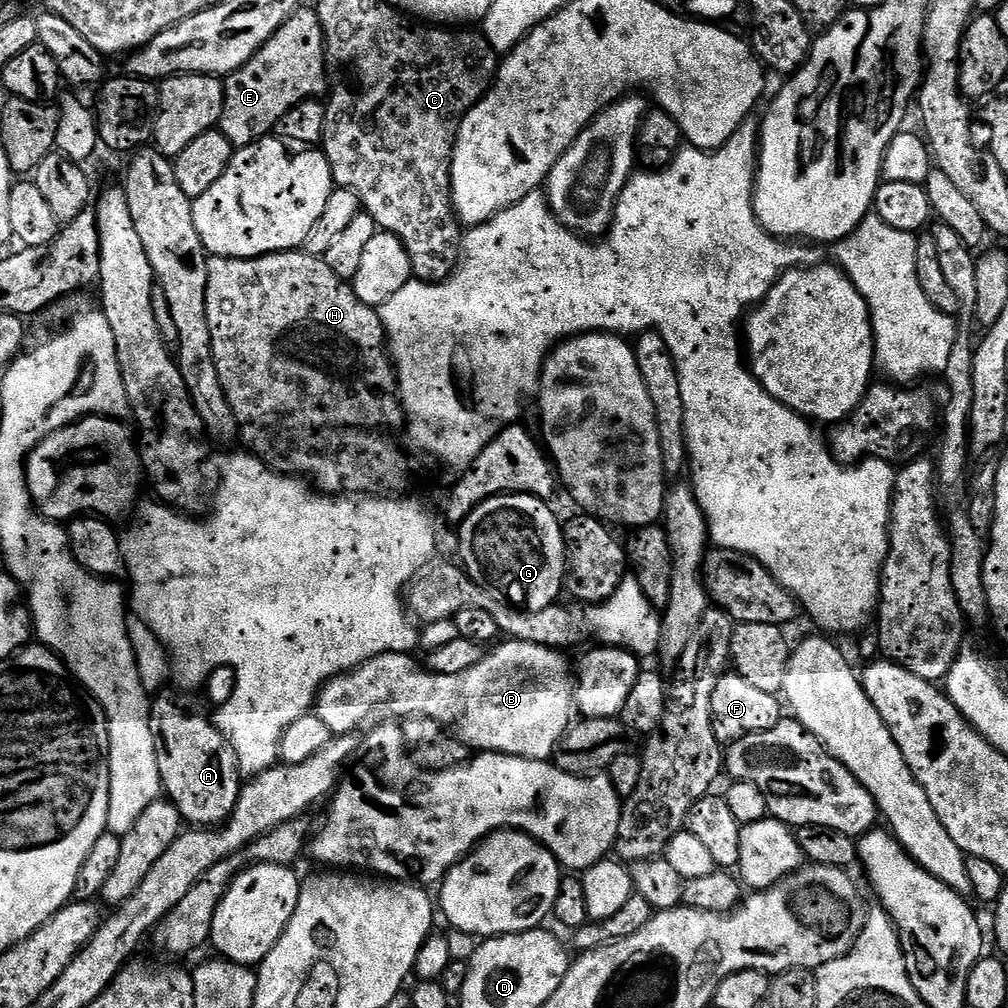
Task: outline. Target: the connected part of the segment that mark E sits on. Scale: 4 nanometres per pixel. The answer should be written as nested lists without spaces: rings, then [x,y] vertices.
[[[301,6],[277,32],[274,33],[250,58],[250,62],[242,65],[237,72],[231,72],[224,80],[224,105],[220,115],[219,131],[226,134],[233,146],[252,144],[256,140],[267,137],[268,132],[279,125],[295,104],[303,100],[320,98],[329,91],[330,73],[324,59],[324,35],[322,22],[311,7]]]

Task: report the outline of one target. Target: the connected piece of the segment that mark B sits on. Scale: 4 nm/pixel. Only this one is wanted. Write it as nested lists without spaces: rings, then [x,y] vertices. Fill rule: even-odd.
[[[511,638],[503,642],[485,654],[478,666],[470,666],[462,674],[438,674],[416,668],[407,652],[378,654],[378,658],[370,658],[351,672],[329,680],[317,695],[314,715],[330,726],[333,737],[360,730],[356,728],[371,718],[375,708],[388,711],[392,718],[463,718],[490,730],[492,737],[501,740],[501,745],[514,756],[548,760],[574,712],[570,664],[564,661],[565,653],[555,648]]]

